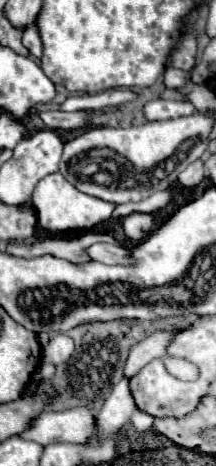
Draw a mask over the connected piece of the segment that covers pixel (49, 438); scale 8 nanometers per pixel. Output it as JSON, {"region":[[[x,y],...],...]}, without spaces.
{"region":[[[73,407],[67,411],[45,411],[33,425],[21,433],[41,445],[51,443],[89,443],[97,435],[97,417],[91,407]]]}

